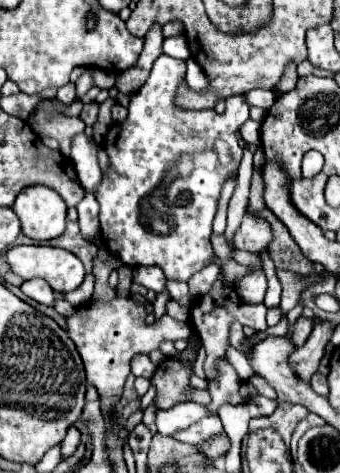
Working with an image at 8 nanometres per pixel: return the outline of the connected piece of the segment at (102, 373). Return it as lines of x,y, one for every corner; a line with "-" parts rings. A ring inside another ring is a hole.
119,296
107,304
87,302
85,306
81,306
73,316
67,318
67,332
69,332
69,338
75,342
81,354
81,360
85,364
87,382
93,384
101,396
103,414
109,414
115,410
121,398
123,382
131,372
129,362
133,354
137,352
149,354
153,350
159,350
161,342
167,342
167,340
175,342
179,338
189,338
191,334
187,322
177,322
167,314
155,320
153,324
147,324
145,306
135,304
131,298
119,298

